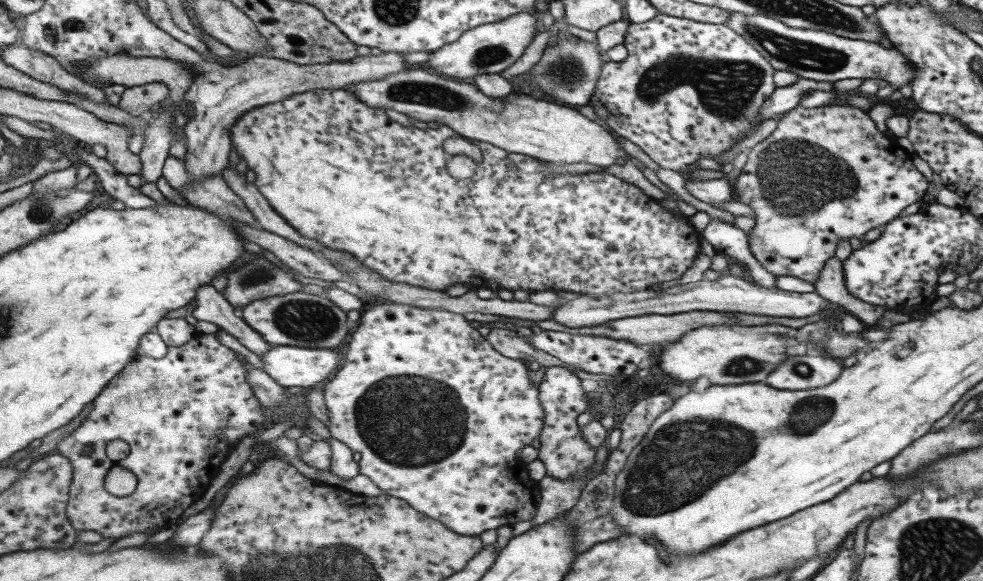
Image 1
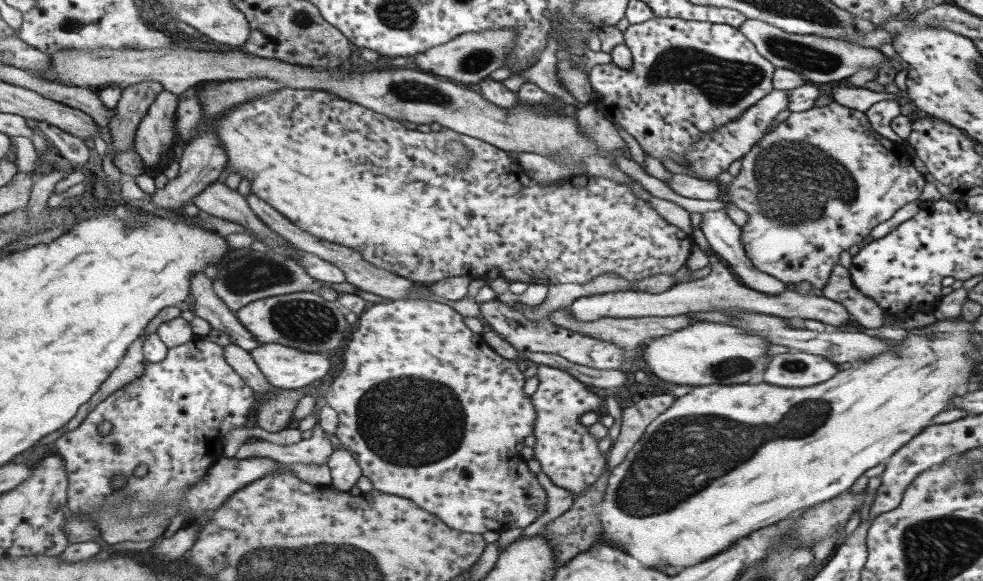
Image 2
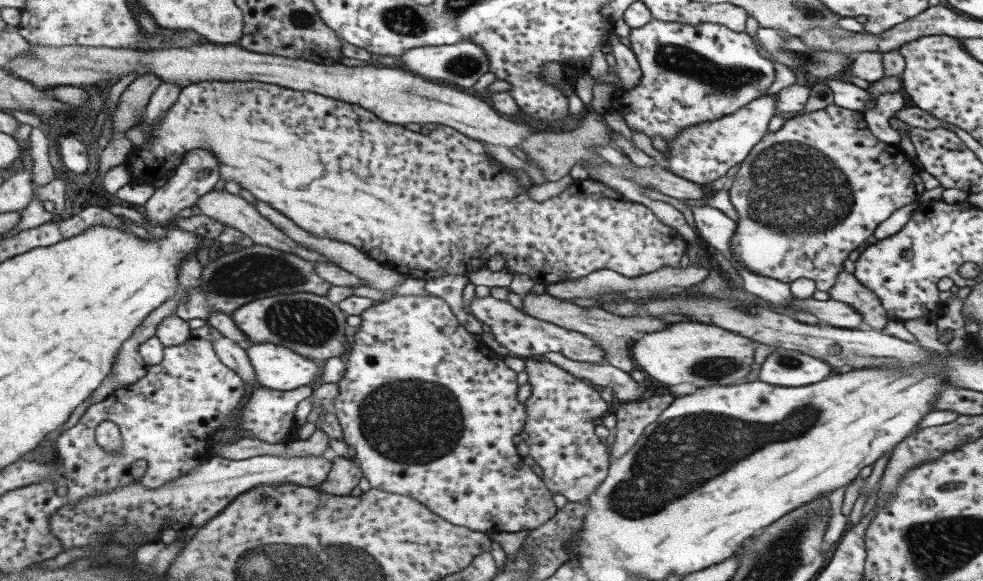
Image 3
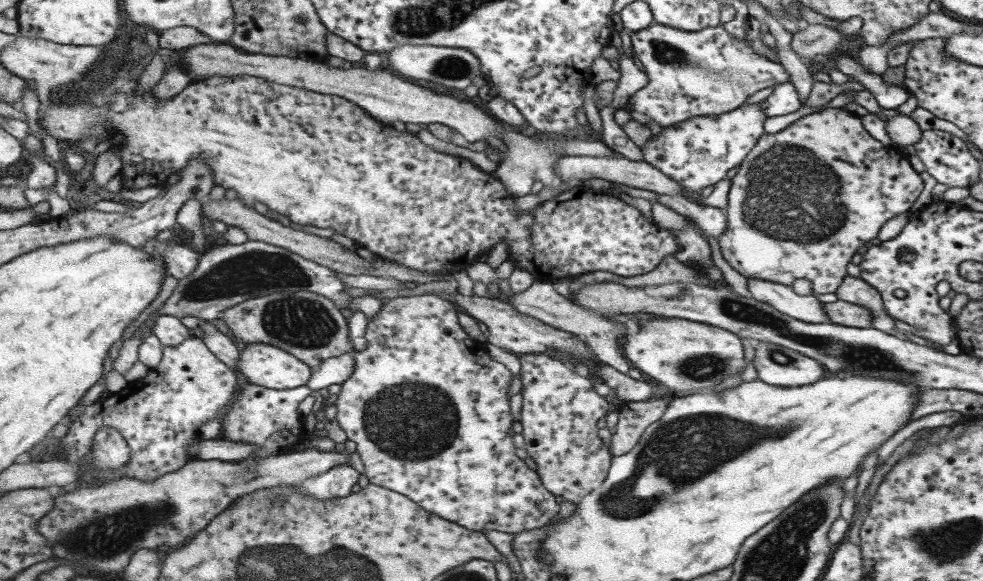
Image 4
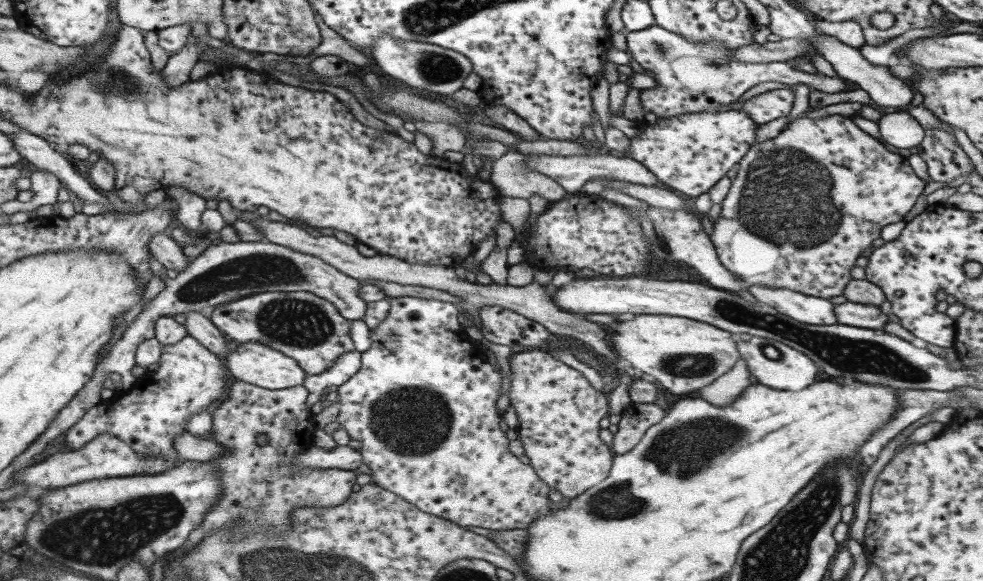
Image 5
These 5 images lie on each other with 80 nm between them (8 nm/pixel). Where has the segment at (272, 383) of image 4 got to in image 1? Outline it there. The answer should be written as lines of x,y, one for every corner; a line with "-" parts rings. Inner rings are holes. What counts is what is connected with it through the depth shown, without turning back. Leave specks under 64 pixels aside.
283,345
274,346
261,360
263,370
281,386
311,389
339,372
341,354
333,349

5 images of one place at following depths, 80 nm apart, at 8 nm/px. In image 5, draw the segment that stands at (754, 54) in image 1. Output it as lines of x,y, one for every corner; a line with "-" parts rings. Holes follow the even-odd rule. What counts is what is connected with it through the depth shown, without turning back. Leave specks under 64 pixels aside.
655,24
635,32
626,31
624,37
635,62
653,74
656,87
640,89
639,104
644,113
653,112
656,118
728,109
739,101
741,94
745,94
749,88
761,82
781,82
790,86
803,83
810,89
827,94
849,91
845,89
845,84
849,82
839,76
811,75
789,67
786,61
766,63
732,61
730,54
733,48
726,47
719,40
694,43

